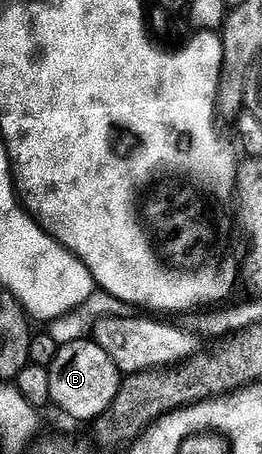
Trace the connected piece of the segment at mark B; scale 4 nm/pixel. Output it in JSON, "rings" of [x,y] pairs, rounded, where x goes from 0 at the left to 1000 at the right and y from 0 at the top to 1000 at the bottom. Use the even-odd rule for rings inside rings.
{"rings":[[[347,744],[248,753],[221,786],[179,808],[191,822],[191,888],[248,905],[275,923],[363,927],[408,910],[458,855],[462,822],[420,795],[420,778],[378,764]]]}

